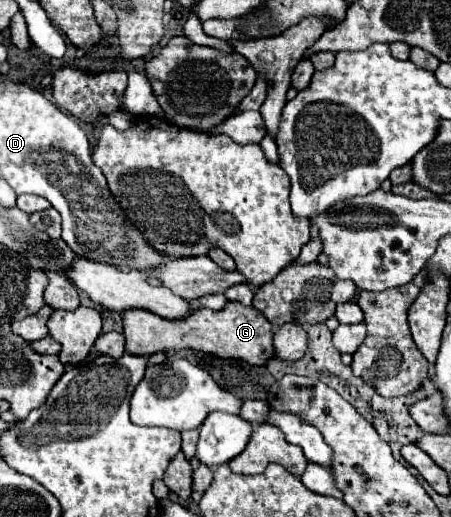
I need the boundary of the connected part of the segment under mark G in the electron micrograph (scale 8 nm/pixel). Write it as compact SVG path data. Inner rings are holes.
M228 303L222 311L198 307L196 313L186 317L186 321L166 321L144 309L130 309L124 311L122 321L126 351L130 351L132 355L152 355L168 349L196 349L224 359L244 359L250 365L264 365L266 359L274 357L270 321L262 313L258 313L258 309L238 303Z

